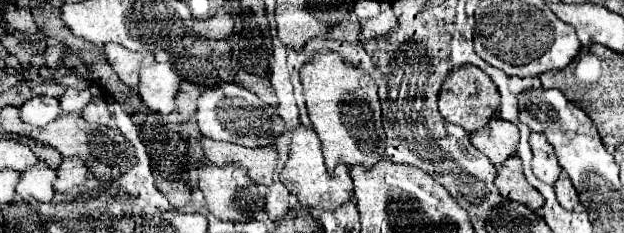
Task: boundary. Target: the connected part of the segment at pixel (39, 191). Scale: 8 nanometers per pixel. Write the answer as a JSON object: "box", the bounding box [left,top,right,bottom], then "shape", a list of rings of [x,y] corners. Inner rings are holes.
{"box":[16,161,56,201],"shape":[[[44,161],[38,165],[26,167],[20,171],[20,181],[16,185],[16,193],[26,201],[50,201],[54,195],[52,181],[56,177],[56,171],[52,171]]]}

